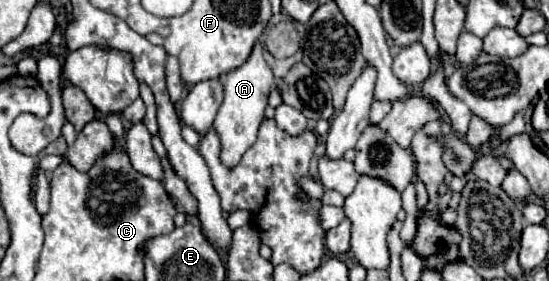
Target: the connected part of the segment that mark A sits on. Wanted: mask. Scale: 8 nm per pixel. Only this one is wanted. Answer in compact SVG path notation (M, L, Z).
M256 43L246 63L224 75L224 101L218 109L214 129L222 141L220 159L228 167L234 167L234 163L238 163L238 159L246 153L246 149L256 141L258 125L264 119L264 109L268 105L268 93L274 85L274 75L262 53L264 53L262 45Z

